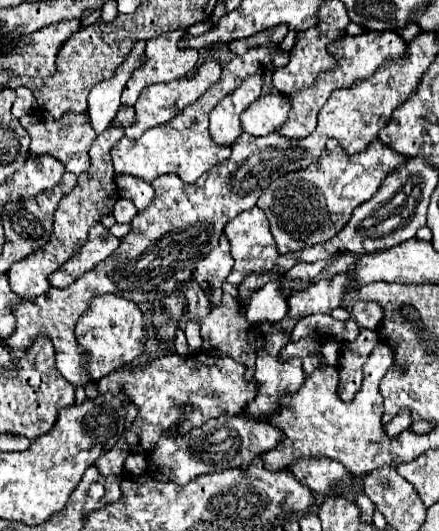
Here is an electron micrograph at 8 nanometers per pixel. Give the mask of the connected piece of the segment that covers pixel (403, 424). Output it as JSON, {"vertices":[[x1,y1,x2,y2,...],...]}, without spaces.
{"vertices":[[399,412,389,424,385,424,385,434,389,438,397,438,403,430,407,430,411,426,411,420,409,420,409,412]]}

